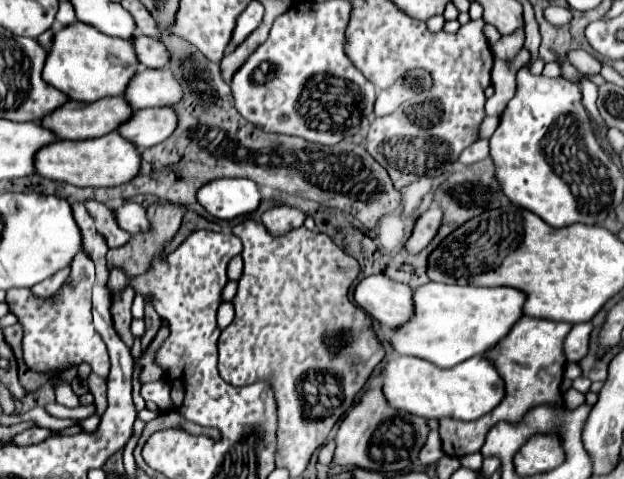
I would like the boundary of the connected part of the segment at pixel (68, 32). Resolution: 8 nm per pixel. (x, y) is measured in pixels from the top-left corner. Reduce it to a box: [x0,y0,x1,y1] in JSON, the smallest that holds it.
[43,21,137,103]

